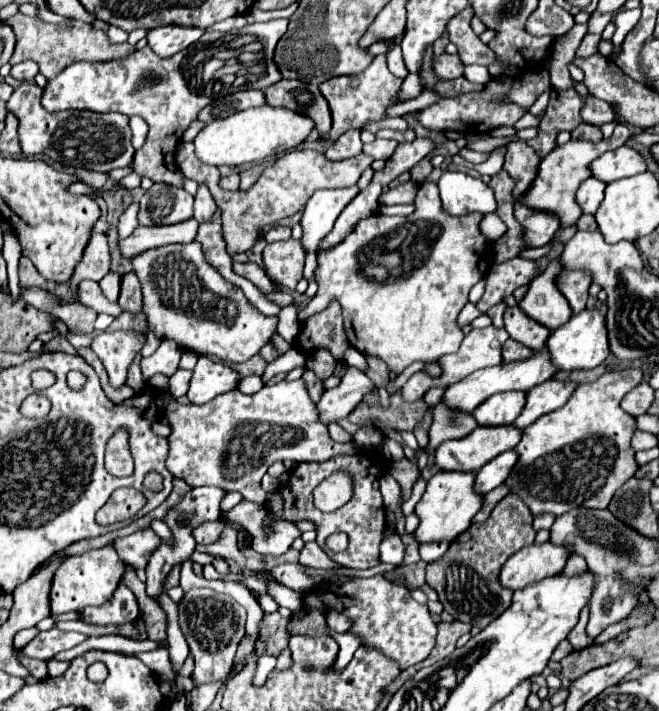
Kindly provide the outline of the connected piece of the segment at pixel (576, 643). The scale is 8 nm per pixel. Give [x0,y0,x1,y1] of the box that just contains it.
[568,605,594,649]

